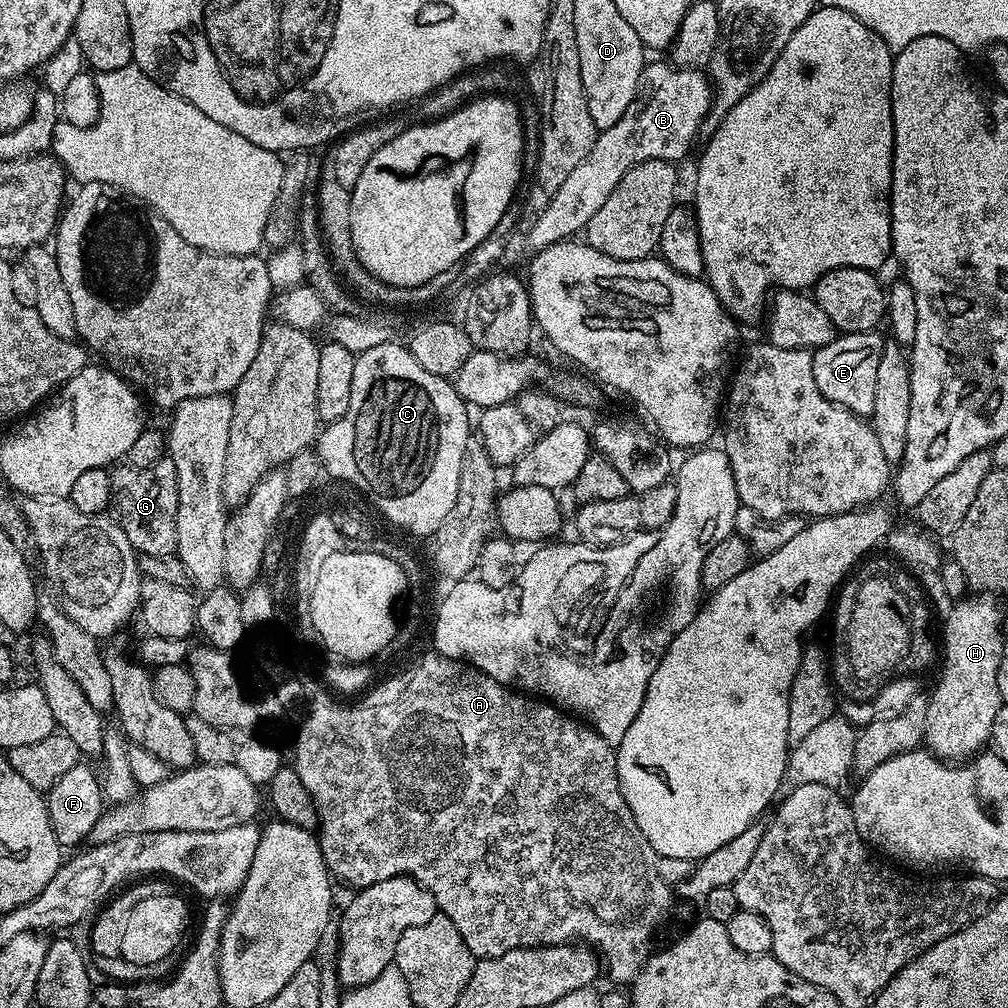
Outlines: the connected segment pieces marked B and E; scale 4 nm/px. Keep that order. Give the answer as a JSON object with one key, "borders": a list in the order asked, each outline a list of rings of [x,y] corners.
{"borders":[[[[671,62],[645,63],[638,78],[636,96],[630,102],[630,106],[626,106],[626,114],[622,114],[622,118],[618,118],[614,126],[603,129],[597,135],[590,154],[586,154],[581,164],[571,172],[570,178],[566,178],[566,182],[562,182],[562,186],[558,186],[558,190],[551,193],[549,200],[552,201],[541,210],[540,217],[533,222],[532,229],[528,232],[528,244],[532,250],[552,246],[560,240],[567,240],[583,233],[590,218],[594,218],[594,214],[598,214],[600,207],[606,203],[606,198],[614,194],[614,186],[618,186],[618,182],[622,182],[622,178],[634,166],[651,160],[680,162],[680,159],[691,150],[692,143],[700,136],[700,127],[704,125],[704,120],[712,108],[713,95],[713,85],[699,68],[682,68]]],[[[879,331],[874,332],[845,332],[837,335],[835,341],[812,352],[814,362],[814,382],[818,382],[818,390],[830,402],[850,410],[856,416],[871,417],[874,410],[874,389],[878,383],[878,362],[880,350],[884,346],[885,337]]]]}

